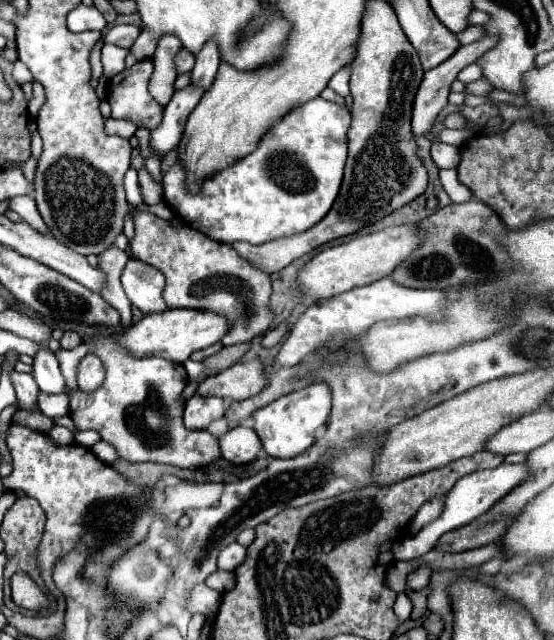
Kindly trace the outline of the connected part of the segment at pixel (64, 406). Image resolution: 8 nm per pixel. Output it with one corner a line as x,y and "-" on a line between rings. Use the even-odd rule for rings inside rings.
40,392
38,404
40,404
40,410
44,410
44,414
50,418
68,414
68,394
66,392
62,392
58,396
50,396
46,392

